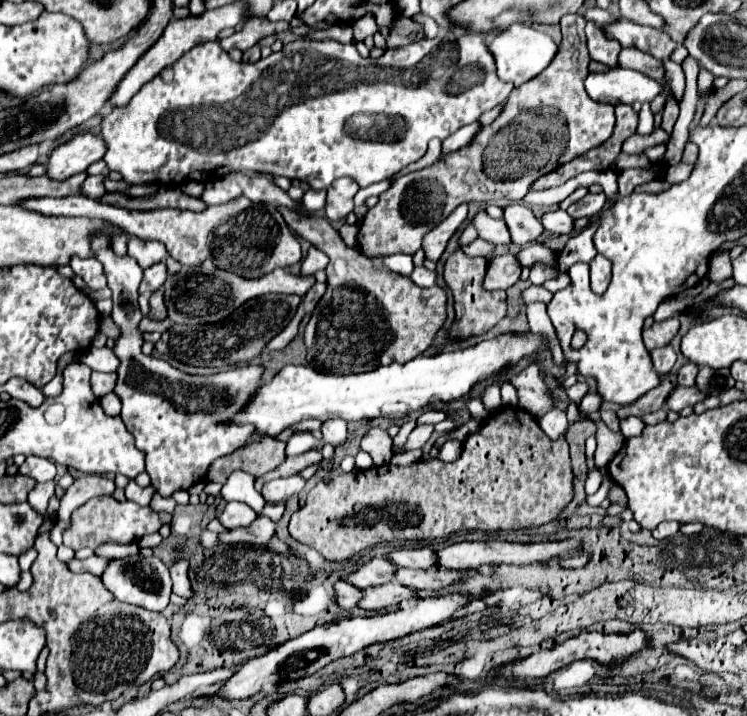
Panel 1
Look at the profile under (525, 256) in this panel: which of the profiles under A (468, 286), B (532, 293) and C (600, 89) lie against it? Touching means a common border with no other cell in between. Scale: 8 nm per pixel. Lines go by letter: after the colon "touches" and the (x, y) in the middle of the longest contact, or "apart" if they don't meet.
A: apart
B: apart
C: apart

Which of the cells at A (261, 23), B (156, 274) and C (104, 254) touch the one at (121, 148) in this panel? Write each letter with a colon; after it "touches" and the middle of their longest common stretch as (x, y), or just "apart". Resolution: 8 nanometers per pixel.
A: touches (222, 47)
B: apart
C: apart

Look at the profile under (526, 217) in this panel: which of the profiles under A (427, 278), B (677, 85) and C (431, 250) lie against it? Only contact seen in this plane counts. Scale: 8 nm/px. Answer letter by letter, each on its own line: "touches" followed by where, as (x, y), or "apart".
A: apart
B: apart
C: apart

